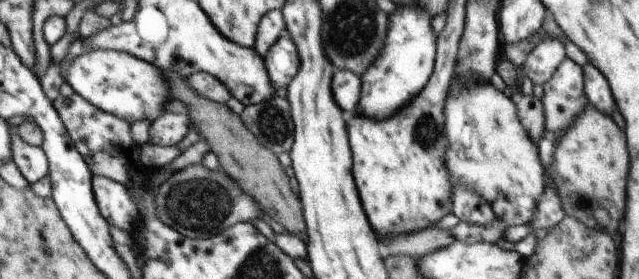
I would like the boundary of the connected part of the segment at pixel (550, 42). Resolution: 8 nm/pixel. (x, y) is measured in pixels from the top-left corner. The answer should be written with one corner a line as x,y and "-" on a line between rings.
545,38
527,55
522,69
533,84
544,85
553,76
559,64
567,58
565,44
565,41

